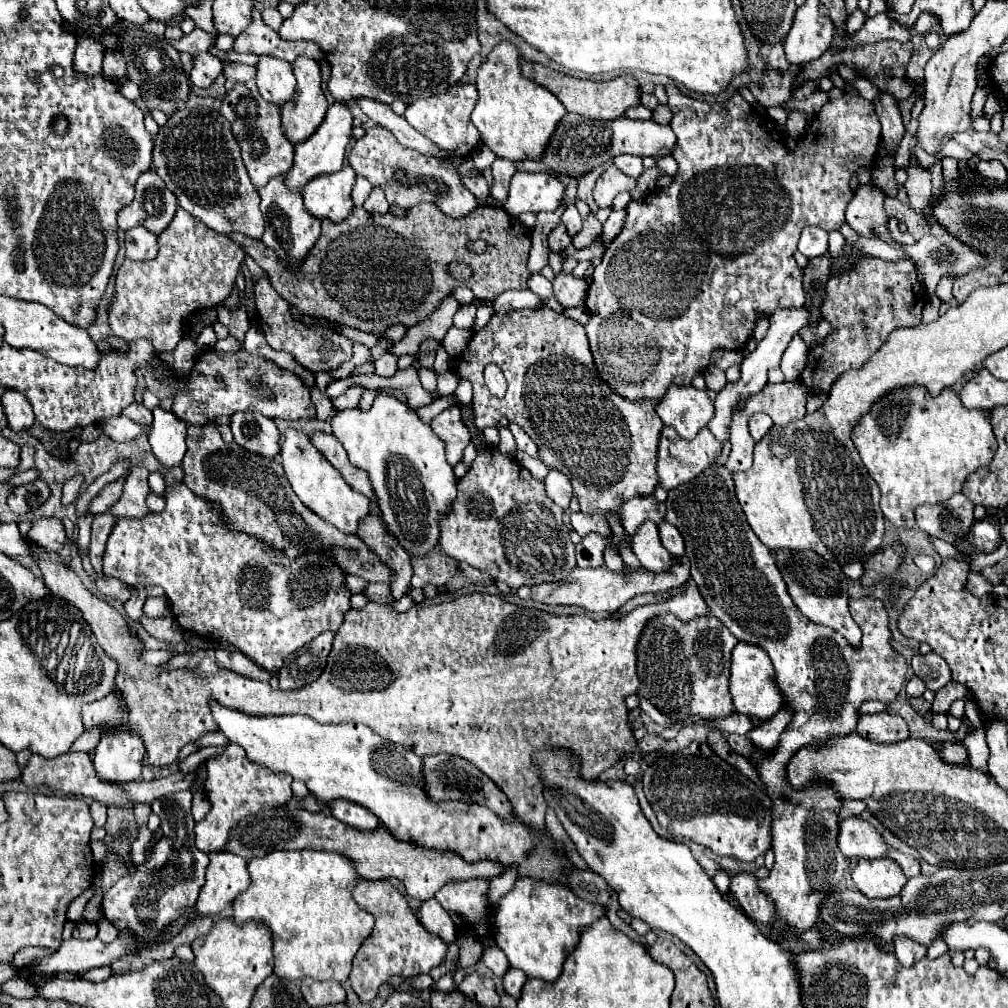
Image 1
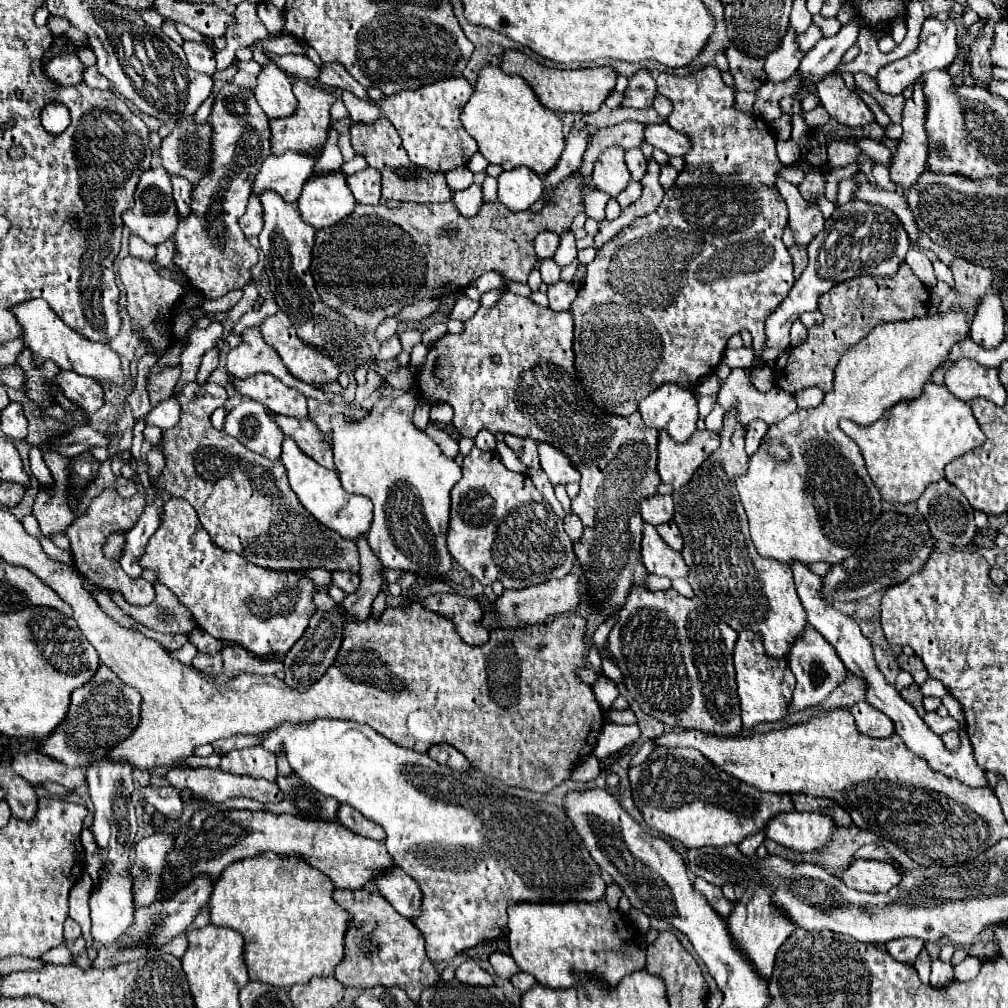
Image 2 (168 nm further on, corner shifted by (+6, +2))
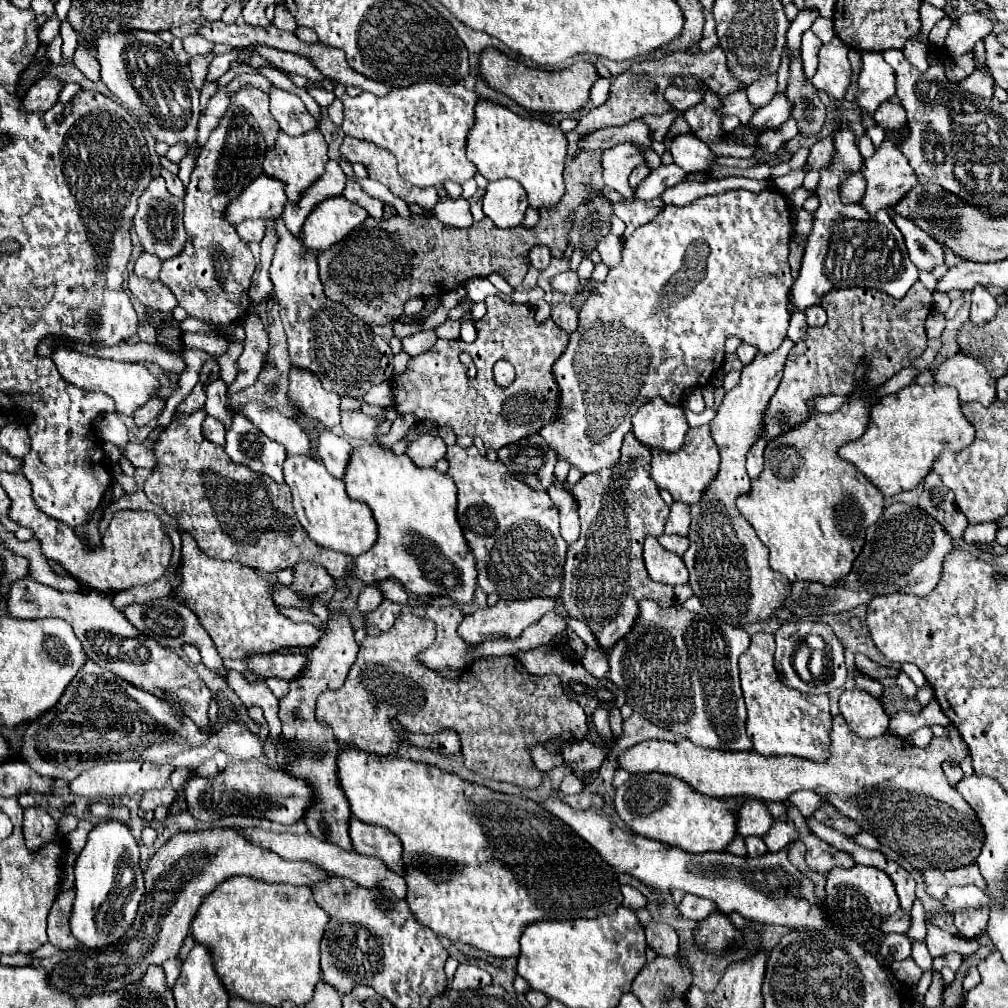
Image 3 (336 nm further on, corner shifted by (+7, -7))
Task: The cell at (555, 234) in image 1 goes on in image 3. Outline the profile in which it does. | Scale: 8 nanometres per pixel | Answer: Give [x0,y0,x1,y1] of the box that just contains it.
[530,245,550,269]

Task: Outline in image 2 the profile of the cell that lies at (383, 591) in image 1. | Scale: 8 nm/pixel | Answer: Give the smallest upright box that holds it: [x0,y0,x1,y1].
[331,572,359,594]

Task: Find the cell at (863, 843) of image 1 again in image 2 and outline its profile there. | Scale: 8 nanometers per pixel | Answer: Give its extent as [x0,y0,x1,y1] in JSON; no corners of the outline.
[765,812,835,852]

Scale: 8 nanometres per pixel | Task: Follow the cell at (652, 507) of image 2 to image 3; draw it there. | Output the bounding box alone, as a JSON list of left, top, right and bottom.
[664,503,688,535]

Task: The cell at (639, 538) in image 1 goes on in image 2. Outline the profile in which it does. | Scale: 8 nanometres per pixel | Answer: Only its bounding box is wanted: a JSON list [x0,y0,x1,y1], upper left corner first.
[641,524,687,580]

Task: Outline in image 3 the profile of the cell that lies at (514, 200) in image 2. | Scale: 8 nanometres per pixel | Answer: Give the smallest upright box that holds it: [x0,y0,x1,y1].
[482,179,528,227]

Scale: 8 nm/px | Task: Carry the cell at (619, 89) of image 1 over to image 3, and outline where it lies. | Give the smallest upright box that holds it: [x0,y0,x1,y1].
[480,49,600,113]

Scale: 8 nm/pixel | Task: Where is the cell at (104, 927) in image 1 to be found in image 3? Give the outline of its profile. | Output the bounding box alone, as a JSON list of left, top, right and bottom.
[70,821,144,947]

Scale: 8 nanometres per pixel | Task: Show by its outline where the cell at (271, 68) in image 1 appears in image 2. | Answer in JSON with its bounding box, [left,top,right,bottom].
[255,64,297,118]

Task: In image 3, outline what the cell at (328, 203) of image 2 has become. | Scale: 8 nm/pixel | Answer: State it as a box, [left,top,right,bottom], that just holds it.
[302,195,368,251]

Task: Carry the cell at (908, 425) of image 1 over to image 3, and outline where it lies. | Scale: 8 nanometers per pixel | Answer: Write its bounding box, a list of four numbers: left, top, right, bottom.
[838,385,974,497]

